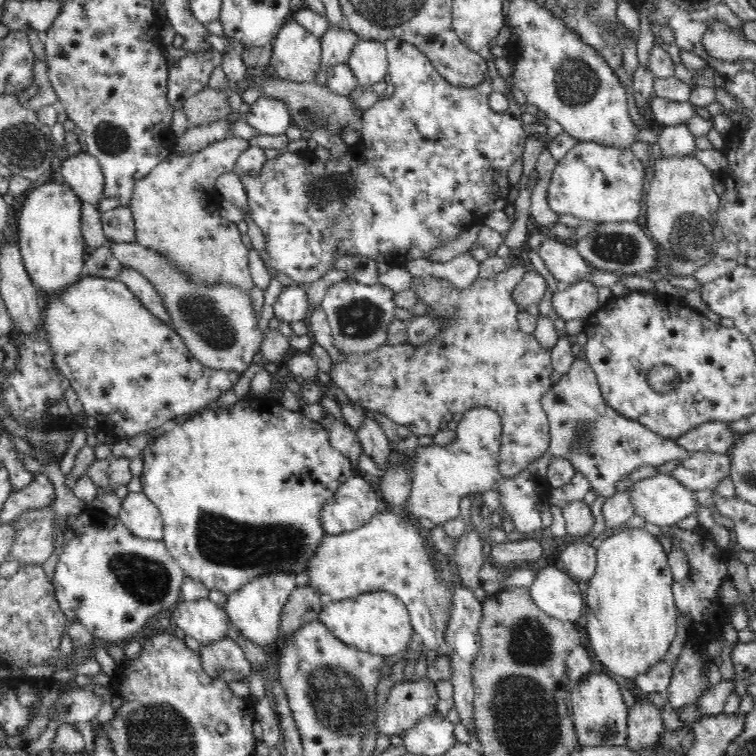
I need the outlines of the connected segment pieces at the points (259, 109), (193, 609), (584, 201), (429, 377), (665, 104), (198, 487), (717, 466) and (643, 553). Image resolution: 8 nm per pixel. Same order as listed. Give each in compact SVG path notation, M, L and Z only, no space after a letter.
M261 96L251 104L245 122L256 129L257 135L281 135L291 124L291 114L281 100Z
M200 598L194 602L181 600L171 615L172 622L192 636L202 645L212 645L226 637L230 627L229 618L223 608L211 602L209 598Z
M579 142L556 164L547 202L556 214L572 214L585 222L634 222L640 214L644 166L630 148Z
M517 265L513 268L508 268L504 272L500 272L498 276L494 278L485 279L478 277L470 286L463 289L458 289L446 279L441 279L438 277L413 277L411 279L411 289L417 296L417 302L422 302L426 304L429 310L427 314L433 316L433 318L439 318L442 324L442 329L436 337L431 341L425 342L424 345L411 345L410 343L402 343L401 345L382 345L376 350L371 350L367 353L350 353L344 354L344 360L334 361L331 370L327 372L331 378L331 382L335 384L338 388L344 390L344 394L354 402L356 405L360 405L365 410L370 409L378 414L383 414L390 418L390 420L396 421L402 426L408 427L410 431L418 436L434 436L440 431L440 423L443 421L444 414L465 414L468 410L474 408L486 406L495 410L502 419L502 436L500 436L500 449L499 449L499 472L506 478L514 478L518 476L522 471L526 470L530 463L538 461L542 455L548 450L550 444L550 425L547 422L547 416L545 410L543 409L541 400L544 394L553 386L552 371L553 364L551 361L551 349L543 348L540 342L534 337L534 334L528 334L521 330L519 327L519 320L517 319L517 314L521 310L518 303L514 301L512 297L512 292L516 288L516 284L522 282L522 278L527 272L524 265Z
M655 94L650 98L649 108L653 119L664 126L684 124L694 116L696 106L689 100L686 102L674 102L667 98L660 98Z
M247 398L231 407L218 407L216 410L207 408L193 414L193 417L185 423L167 426L142 453L144 456L144 470L141 474L143 492L160 512L163 521L163 542L167 550L183 568L185 576L202 581L206 588L218 588L222 592L232 593L236 593L236 590L240 590L246 582L264 573L292 573L296 575L297 586L306 584L308 564L316 554L322 538L326 536L322 527L322 508L326 502L334 498L340 486L357 473L350 459L330 444L329 431L319 422L308 419L300 410L290 412L289 409L282 408L282 412L276 412L272 416L270 410L250 408Z
M692 452L691 458L672 470L670 475L690 488L690 491L718 488L720 480L730 476L732 468L731 453L716 454L715 452Z
M644 528L622 529L620 534L602 539L597 544L597 565L586 592L586 630L594 658L612 674L635 680L638 674L648 672L652 664L662 662L662 658L665 658L676 636L680 617L673 596L675 580L662 544Z

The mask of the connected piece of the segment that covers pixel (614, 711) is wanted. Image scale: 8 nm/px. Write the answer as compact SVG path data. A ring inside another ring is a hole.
M589 673L576 686L570 688L568 703L581 746L624 746L627 744L628 708L618 683L606 673Z

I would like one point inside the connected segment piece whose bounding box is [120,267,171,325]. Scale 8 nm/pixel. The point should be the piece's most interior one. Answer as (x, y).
(135, 281)

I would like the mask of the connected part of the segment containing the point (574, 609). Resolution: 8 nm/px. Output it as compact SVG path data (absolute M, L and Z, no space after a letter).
M546 566L530 586L531 598L550 617L573 623L580 620L584 600L576 579L556 566Z

